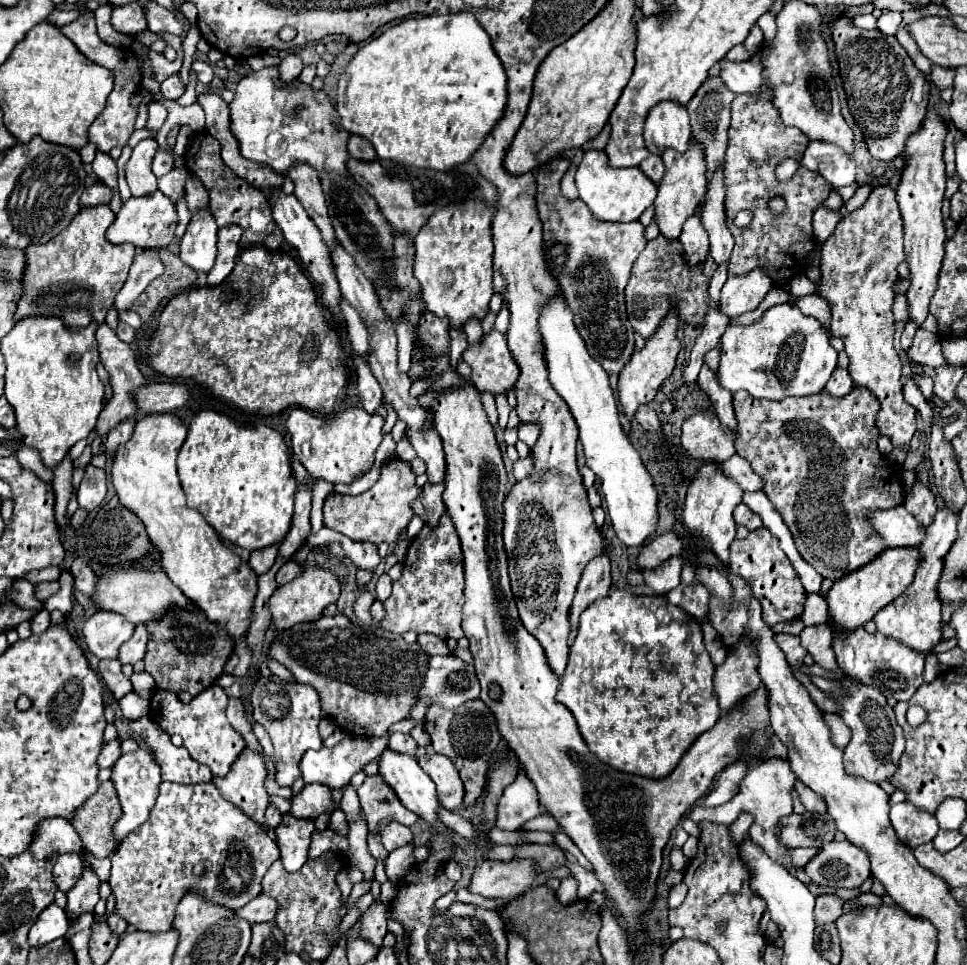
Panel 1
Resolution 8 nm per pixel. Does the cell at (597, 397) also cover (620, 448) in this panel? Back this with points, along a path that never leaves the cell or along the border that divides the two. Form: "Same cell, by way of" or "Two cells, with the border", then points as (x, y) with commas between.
Same cell, by way of (598, 424)

